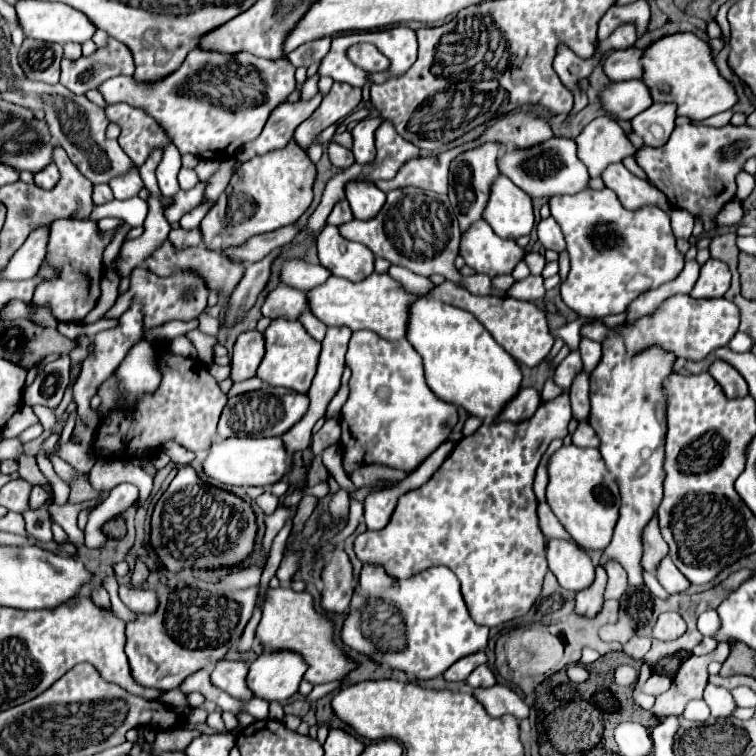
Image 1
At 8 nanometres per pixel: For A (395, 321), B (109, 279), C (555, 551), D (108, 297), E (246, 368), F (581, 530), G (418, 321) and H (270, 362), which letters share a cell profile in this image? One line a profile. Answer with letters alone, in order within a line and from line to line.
A
B D
C
E
F
G
H

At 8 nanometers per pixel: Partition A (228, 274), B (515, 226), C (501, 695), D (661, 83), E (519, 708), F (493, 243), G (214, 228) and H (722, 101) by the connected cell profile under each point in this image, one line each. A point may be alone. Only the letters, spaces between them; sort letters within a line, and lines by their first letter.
A
B
C E
D H
F
G

